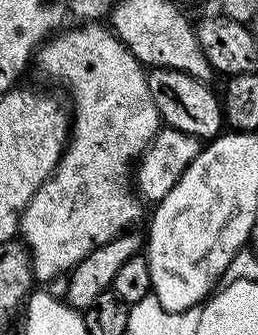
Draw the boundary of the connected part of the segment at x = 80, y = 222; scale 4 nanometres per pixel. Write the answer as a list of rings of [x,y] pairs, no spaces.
[[[80,23],[72,27],[76,29],[65,28],[63,31],[49,37],[34,54],[34,69],[36,65],[41,79],[49,81],[52,85],[61,85],[68,92],[69,99],[72,100],[72,105],[70,104],[70,136],[64,154],[60,156],[60,161],[56,164],[56,172],[52,174],[50,180],[42,183],[42,187],[38,187],[34,199],[30,199],[30,203],[25,207],[23,215],[20,216],[18,233],[28,250],[28,256],[32,258],[32,276],[37,282],[52,281],[55,277],[60,276],[60,278],[63,278],[72,272],[75,265],[82,263],[82,259],[86,259],[86,255],[90,255],[90,251],[110,243],[110,239],[121,237],[123,233],[129,232],[135,226],[132,224],[140,217],[142,201],[134,188],[134,181],[130,174],[133,172],[134,162],[141,153],[147,151],[148,145],[156,137],[156,132],[162,128],[160,112],[150,95],[148,73],[145,66],[141,65],[140,60],[128,50],[128,47],[116,38],[116,34],[112,32],[107,24],[100,24],[104,23]]]

